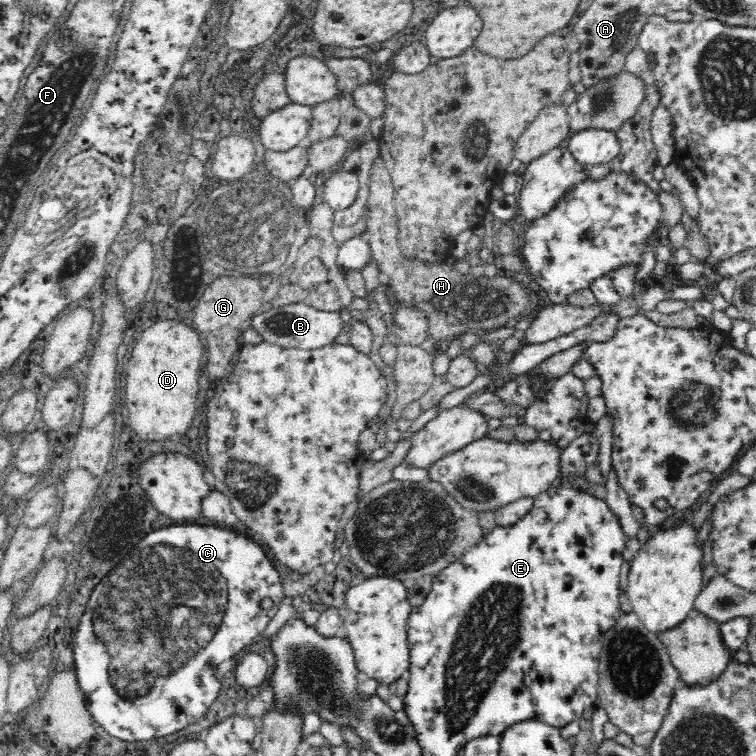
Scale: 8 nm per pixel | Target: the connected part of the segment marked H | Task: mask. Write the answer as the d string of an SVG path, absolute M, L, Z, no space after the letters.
M382 156L374 159L370 172L369 199L365 208L366 241L383 276L390 282L396 303L414 305L428 315L427 337L435 339L436 352L444 351L448 342L463 333L484 334L501 326L512 327L528 306L528 294L522 284L505 272L494 277L463 275L446 262L425 264L417 258L404 258L398 244L398 221L390 171Z

